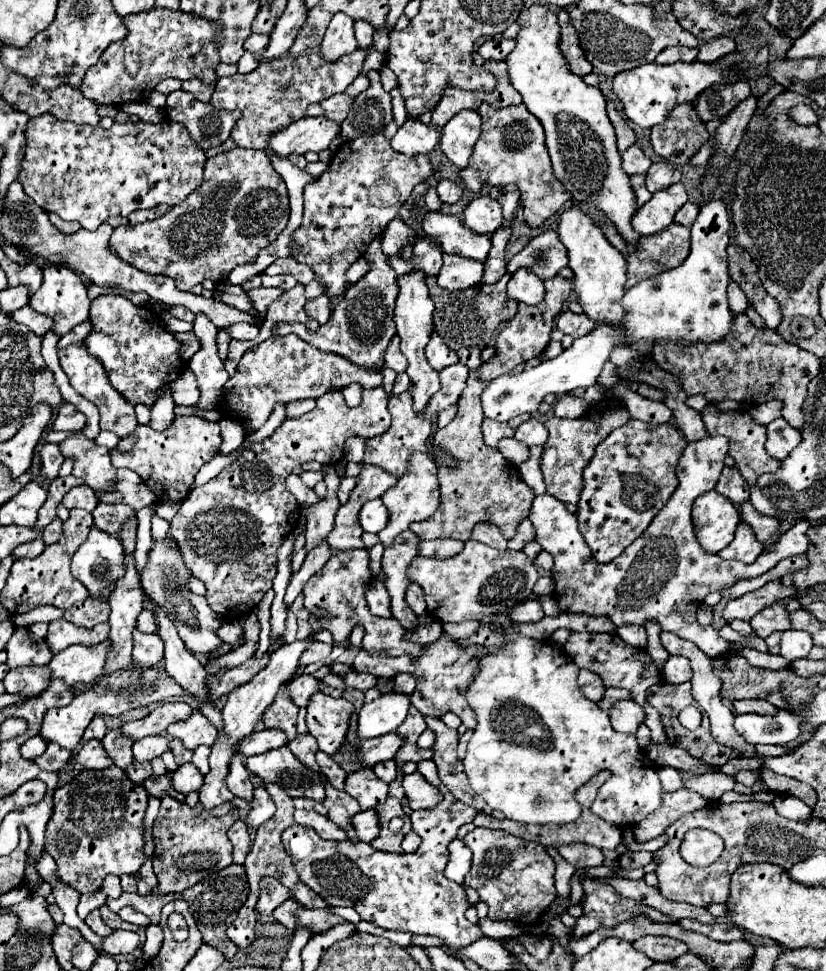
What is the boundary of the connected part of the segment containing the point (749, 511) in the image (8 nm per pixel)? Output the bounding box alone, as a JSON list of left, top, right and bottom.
[740,503,780,545]

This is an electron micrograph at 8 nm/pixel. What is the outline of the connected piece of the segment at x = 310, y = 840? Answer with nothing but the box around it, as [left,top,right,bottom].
[282,759,482,949]

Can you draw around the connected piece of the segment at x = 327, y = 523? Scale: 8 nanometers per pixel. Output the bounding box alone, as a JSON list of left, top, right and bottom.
[304,469,340,553]

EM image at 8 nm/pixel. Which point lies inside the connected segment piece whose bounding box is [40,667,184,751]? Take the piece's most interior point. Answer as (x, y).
(130, 688)

